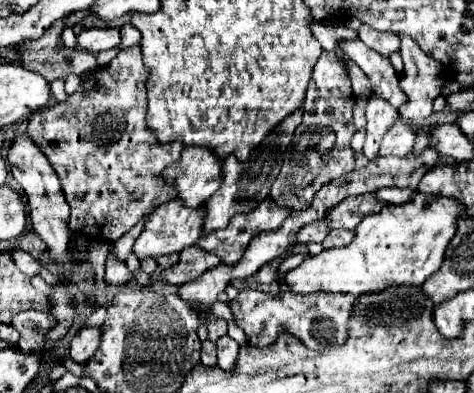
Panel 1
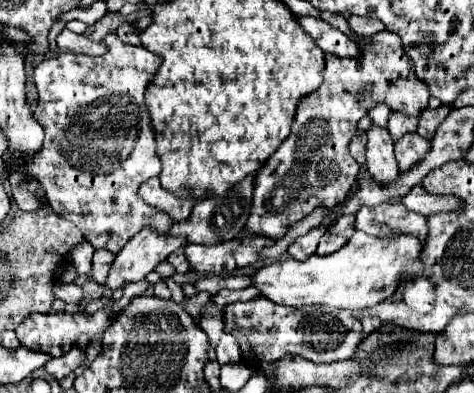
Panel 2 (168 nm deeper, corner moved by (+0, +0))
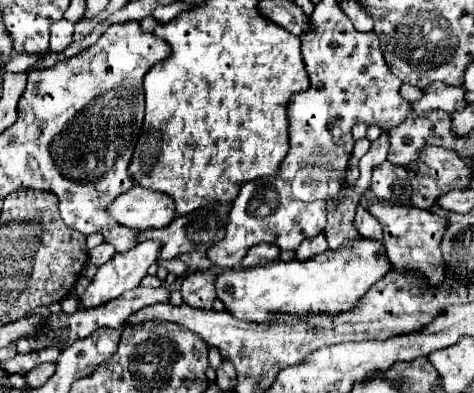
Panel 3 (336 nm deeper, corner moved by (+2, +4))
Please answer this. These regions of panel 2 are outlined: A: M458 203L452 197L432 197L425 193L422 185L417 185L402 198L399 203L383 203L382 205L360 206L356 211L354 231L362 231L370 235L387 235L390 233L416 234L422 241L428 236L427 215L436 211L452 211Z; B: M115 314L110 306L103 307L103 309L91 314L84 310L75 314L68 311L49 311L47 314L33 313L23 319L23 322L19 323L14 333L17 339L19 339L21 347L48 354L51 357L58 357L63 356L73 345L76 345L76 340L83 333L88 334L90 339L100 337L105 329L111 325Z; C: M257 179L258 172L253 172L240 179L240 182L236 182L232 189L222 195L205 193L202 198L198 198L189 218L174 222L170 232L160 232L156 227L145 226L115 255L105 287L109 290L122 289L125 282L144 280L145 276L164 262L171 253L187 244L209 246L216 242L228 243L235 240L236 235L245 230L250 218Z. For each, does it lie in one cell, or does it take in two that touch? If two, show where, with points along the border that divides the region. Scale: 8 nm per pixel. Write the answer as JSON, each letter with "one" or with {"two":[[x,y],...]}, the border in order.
{"A":{"two":[[401,202],[410,210],[426,217]]},"B":"one","C":{"two":[[169,233],[182,234],[188,243]]}}

